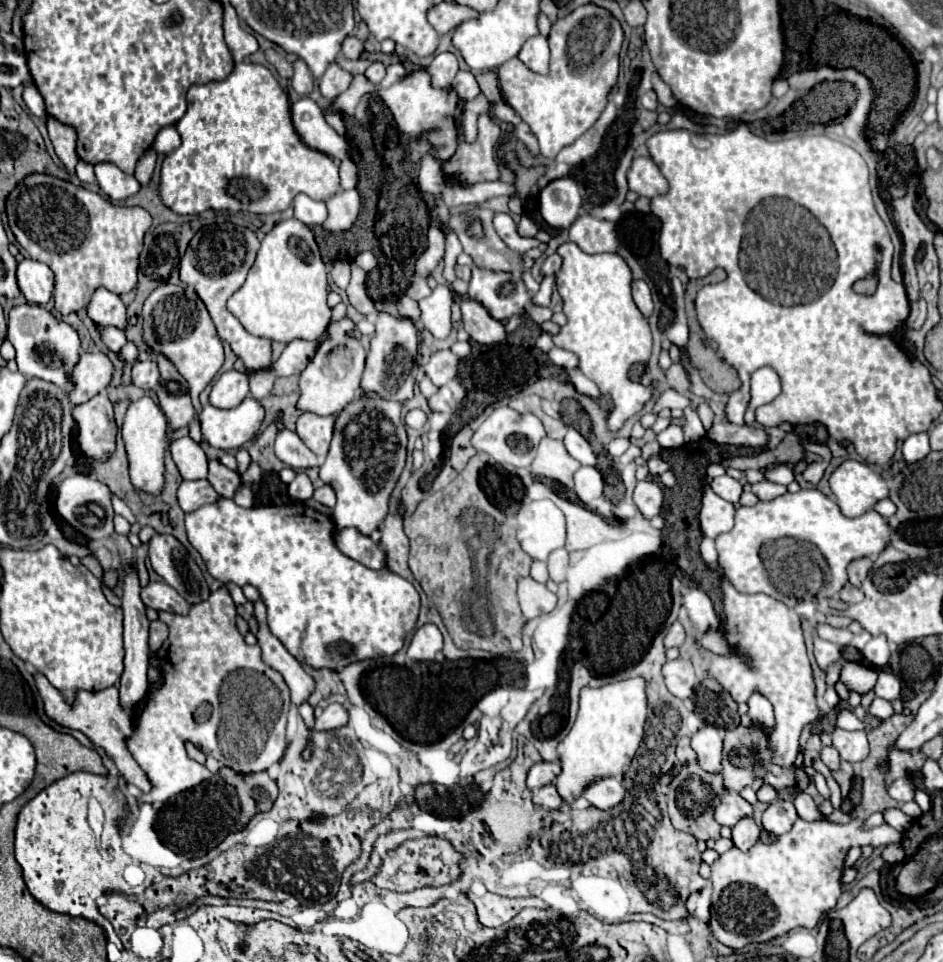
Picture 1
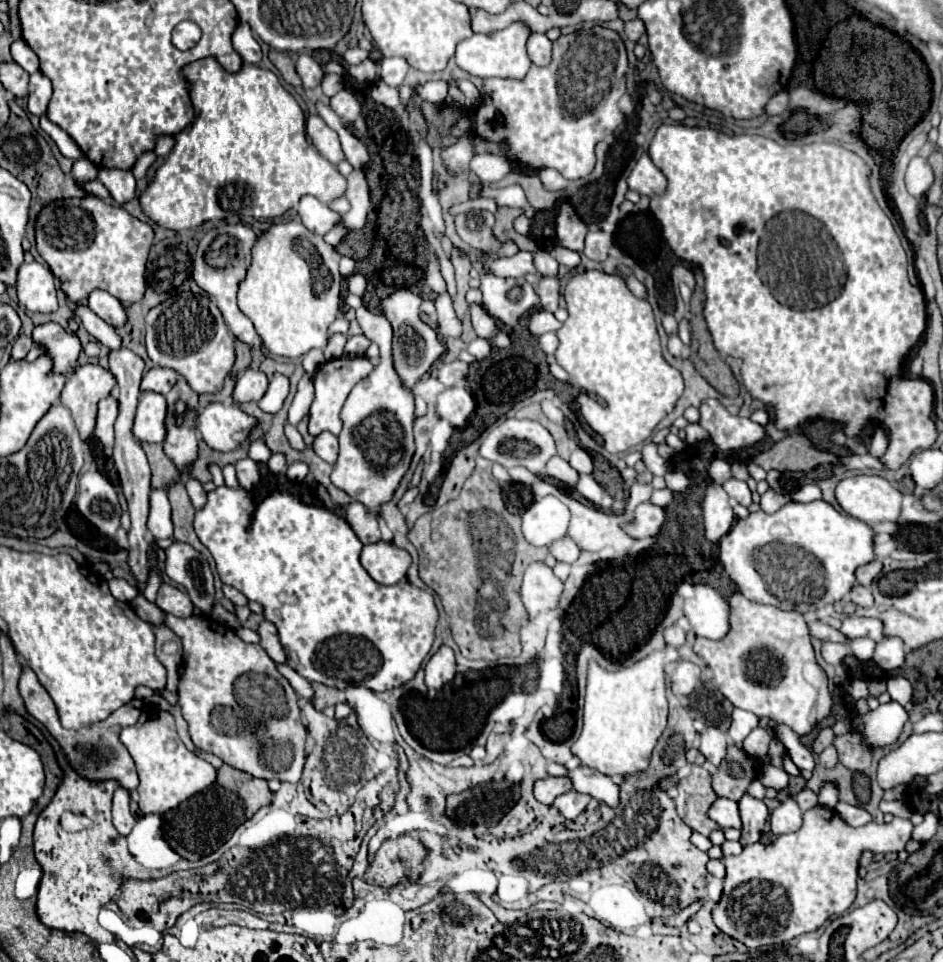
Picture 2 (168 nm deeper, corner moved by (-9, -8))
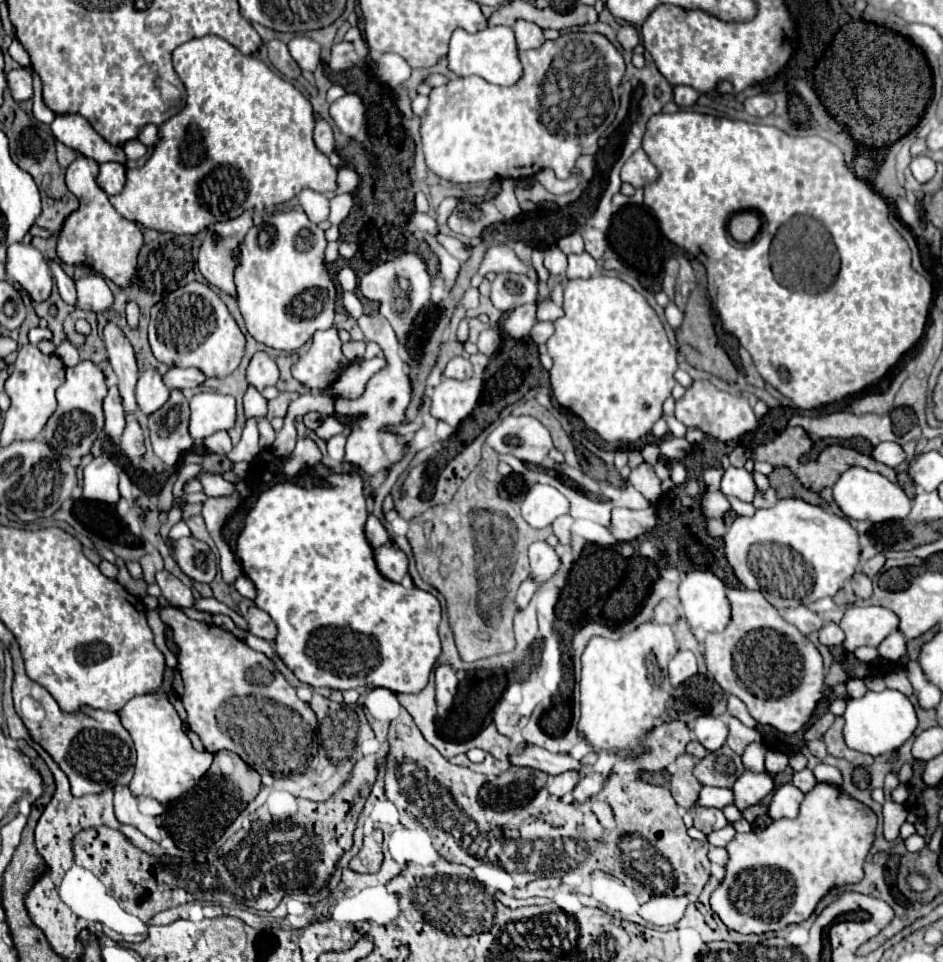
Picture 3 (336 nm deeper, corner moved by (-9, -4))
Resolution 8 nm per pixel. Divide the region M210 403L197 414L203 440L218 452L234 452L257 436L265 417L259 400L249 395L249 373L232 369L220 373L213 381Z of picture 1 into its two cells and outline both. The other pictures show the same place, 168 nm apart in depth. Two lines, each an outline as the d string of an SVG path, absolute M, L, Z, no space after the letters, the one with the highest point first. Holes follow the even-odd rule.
M232 369L223 371L213 381L209 400L216 408L229 409L249 396L249 373Z
M249 396L229 409L216 408L208 403L197 416L205 442L218 452L234 452L255 439L265 410L259 400Z

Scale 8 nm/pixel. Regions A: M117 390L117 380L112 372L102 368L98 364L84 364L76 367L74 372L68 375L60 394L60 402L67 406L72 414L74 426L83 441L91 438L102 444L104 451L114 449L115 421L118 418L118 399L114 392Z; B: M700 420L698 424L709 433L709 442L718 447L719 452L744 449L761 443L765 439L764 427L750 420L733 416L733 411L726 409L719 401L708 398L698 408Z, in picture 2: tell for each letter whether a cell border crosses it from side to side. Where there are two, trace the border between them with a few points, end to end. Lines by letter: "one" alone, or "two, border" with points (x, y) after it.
A: two, border (113, 394), (107, 395), (97, 404), (95, 422), (91, 433), (93, 437)
B: one

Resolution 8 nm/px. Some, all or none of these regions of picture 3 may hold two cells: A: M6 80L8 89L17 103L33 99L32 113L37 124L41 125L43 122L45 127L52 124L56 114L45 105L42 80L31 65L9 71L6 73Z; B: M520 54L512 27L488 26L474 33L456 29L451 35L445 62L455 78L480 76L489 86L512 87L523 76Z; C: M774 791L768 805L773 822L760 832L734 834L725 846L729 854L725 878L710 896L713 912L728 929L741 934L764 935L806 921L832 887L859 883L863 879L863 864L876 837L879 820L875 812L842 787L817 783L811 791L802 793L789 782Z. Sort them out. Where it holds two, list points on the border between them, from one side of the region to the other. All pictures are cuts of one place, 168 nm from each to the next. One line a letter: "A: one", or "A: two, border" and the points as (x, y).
A: two, border (25, 67), (24, 69), (31, 77), (32, 97)
B: one
C: two, border (805, 793), (794, 817), (778, 817), (773, 819)

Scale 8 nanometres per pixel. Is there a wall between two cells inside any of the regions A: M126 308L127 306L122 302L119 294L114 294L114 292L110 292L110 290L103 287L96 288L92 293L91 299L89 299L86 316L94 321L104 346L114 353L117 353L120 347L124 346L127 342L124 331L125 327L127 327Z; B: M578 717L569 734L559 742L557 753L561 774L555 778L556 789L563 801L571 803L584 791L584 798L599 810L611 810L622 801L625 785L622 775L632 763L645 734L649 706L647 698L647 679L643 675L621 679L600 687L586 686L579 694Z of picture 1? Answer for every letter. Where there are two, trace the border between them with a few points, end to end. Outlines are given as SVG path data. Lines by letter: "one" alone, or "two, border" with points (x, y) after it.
A: two, border (95, 324), (113, 325), (123, 330)
B: two, border (621, 776), (610, 775), (594, 778), (584, 790)

